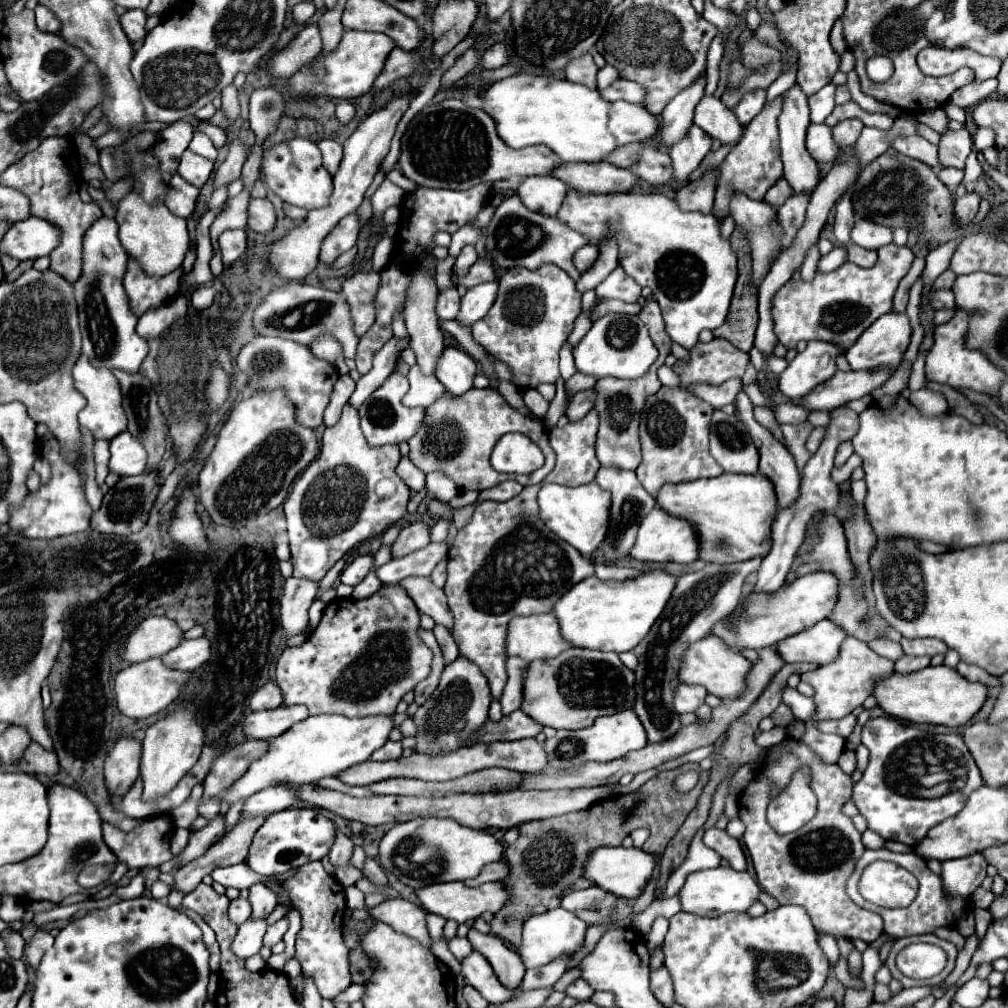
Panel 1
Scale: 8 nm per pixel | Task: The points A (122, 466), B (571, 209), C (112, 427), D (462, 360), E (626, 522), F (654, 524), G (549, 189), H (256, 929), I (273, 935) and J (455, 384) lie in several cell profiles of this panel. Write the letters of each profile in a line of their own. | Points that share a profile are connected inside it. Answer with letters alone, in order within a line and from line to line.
A
B
C
D J
E
F
G
H
I

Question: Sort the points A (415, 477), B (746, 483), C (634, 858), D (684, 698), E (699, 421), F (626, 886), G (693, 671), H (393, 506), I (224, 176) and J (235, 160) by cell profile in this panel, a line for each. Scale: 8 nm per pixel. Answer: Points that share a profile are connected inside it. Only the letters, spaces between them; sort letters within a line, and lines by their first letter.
A
B
C F
D
E
G
H
I J

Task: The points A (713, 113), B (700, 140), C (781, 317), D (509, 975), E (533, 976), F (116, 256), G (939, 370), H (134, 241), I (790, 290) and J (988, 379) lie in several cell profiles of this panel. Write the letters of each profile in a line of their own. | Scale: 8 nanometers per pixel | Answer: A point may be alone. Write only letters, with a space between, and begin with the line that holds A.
A
B
C I
D
E
F
G J
H

